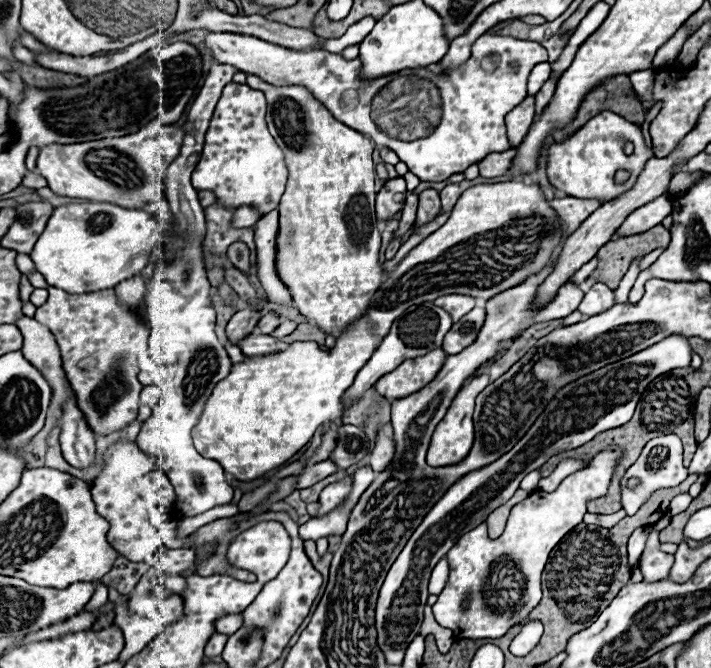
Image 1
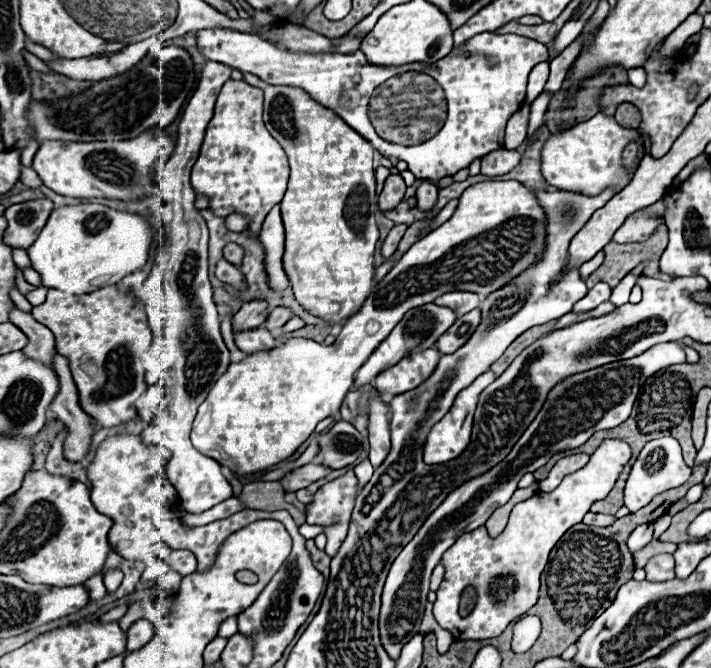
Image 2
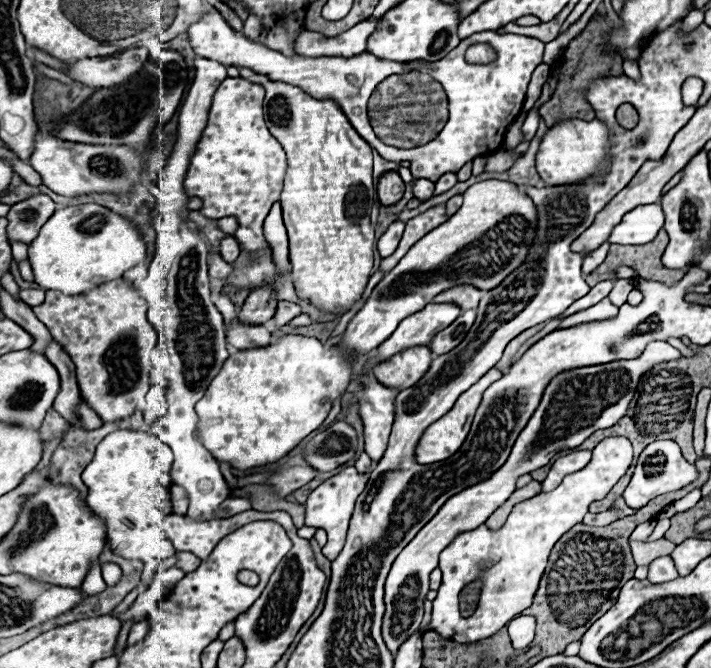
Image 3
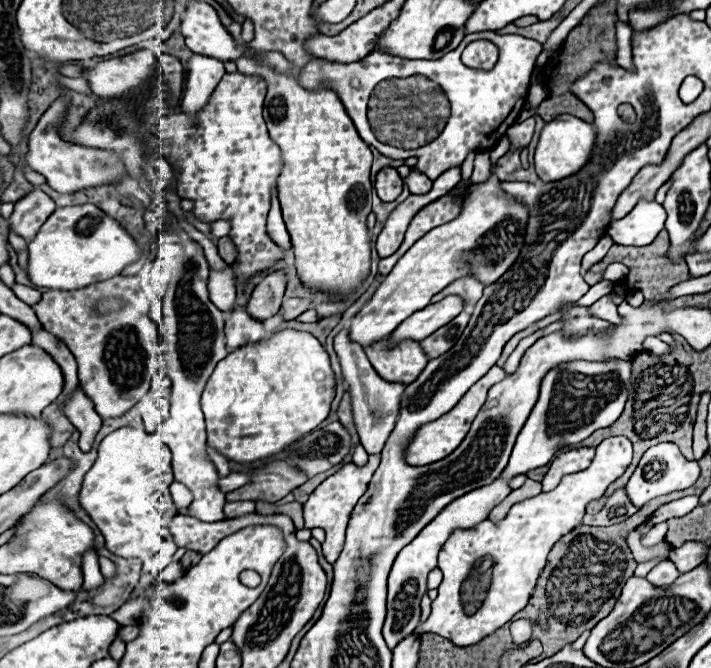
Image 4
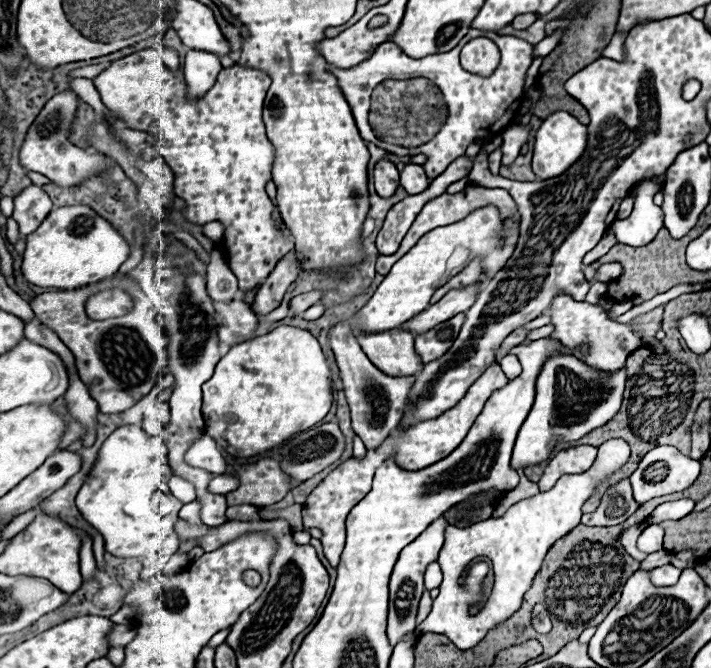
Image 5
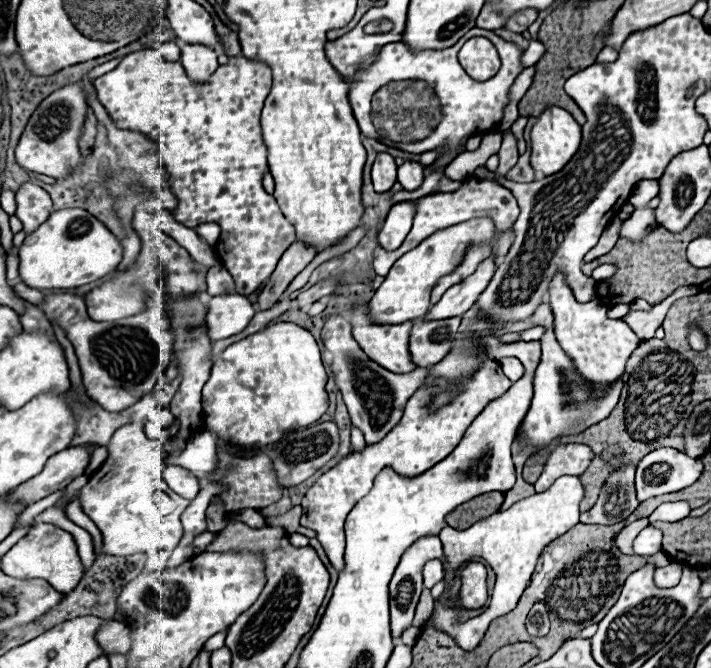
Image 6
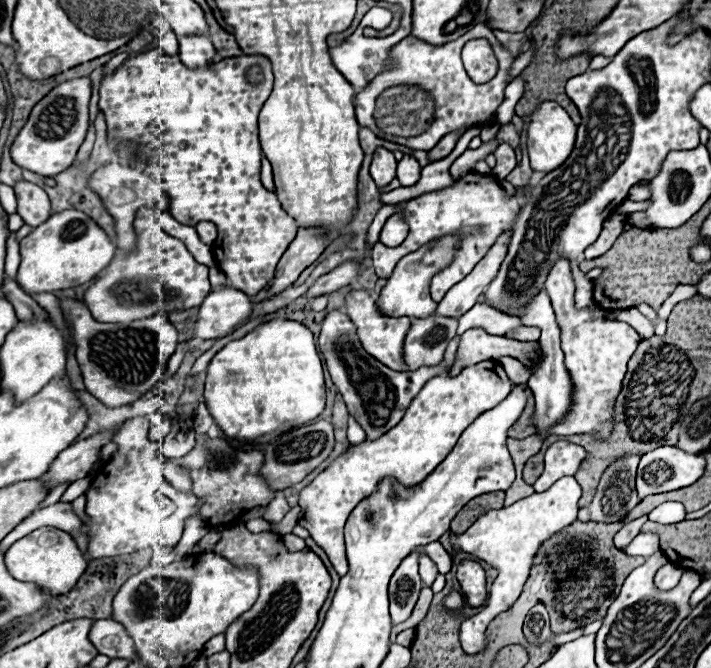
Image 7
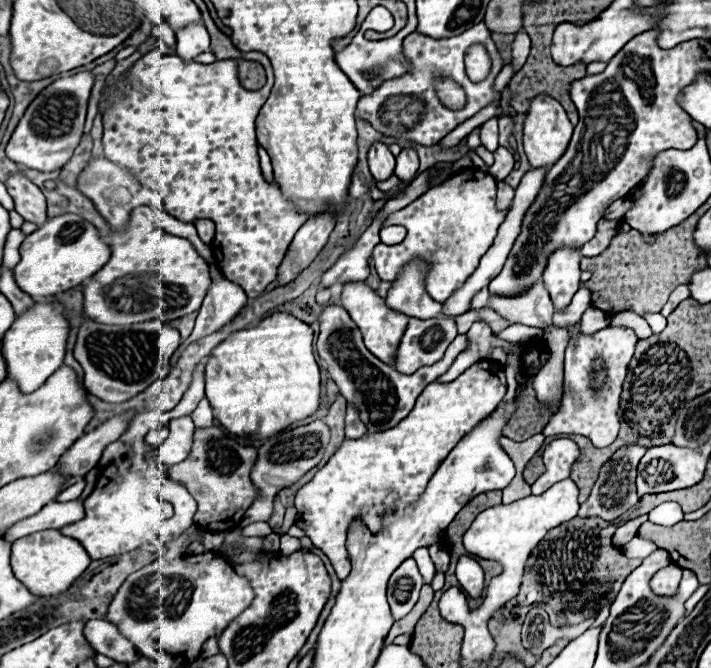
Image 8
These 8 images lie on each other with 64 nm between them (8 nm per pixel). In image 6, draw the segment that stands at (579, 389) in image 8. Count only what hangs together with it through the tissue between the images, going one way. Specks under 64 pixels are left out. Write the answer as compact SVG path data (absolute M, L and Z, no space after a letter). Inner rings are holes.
M554 276L550 284L550 310L554 314L554 334L564 352L574 360L578 372L592 384L594 392L600 394L612 380L618 380L624 374L624 364L628 356L642 342L626 322L612 320L607 316L607 306L598 299L589 303L574 300L572 290L564 284L564 276Z

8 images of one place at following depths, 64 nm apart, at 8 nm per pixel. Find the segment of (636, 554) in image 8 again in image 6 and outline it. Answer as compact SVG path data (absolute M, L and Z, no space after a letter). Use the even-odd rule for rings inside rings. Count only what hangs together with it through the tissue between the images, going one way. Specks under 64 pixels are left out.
M644 528L634 540L634 552L638 556L652 556L662 550L662 532L658 528Z

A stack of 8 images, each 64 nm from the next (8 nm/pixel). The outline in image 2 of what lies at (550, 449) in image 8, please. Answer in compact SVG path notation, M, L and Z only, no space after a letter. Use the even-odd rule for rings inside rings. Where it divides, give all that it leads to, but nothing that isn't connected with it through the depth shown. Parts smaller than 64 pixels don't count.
M574 454L574 456L566 456L566 458L558 460L556 466L550 470L548 478L544 478L544 480L538 482L540 490L542 490L542 492L552 492L552 490L562 482L564 476L568 476L568 474L584 468L586 462L588 462L588 458L590 458L588 454Z

